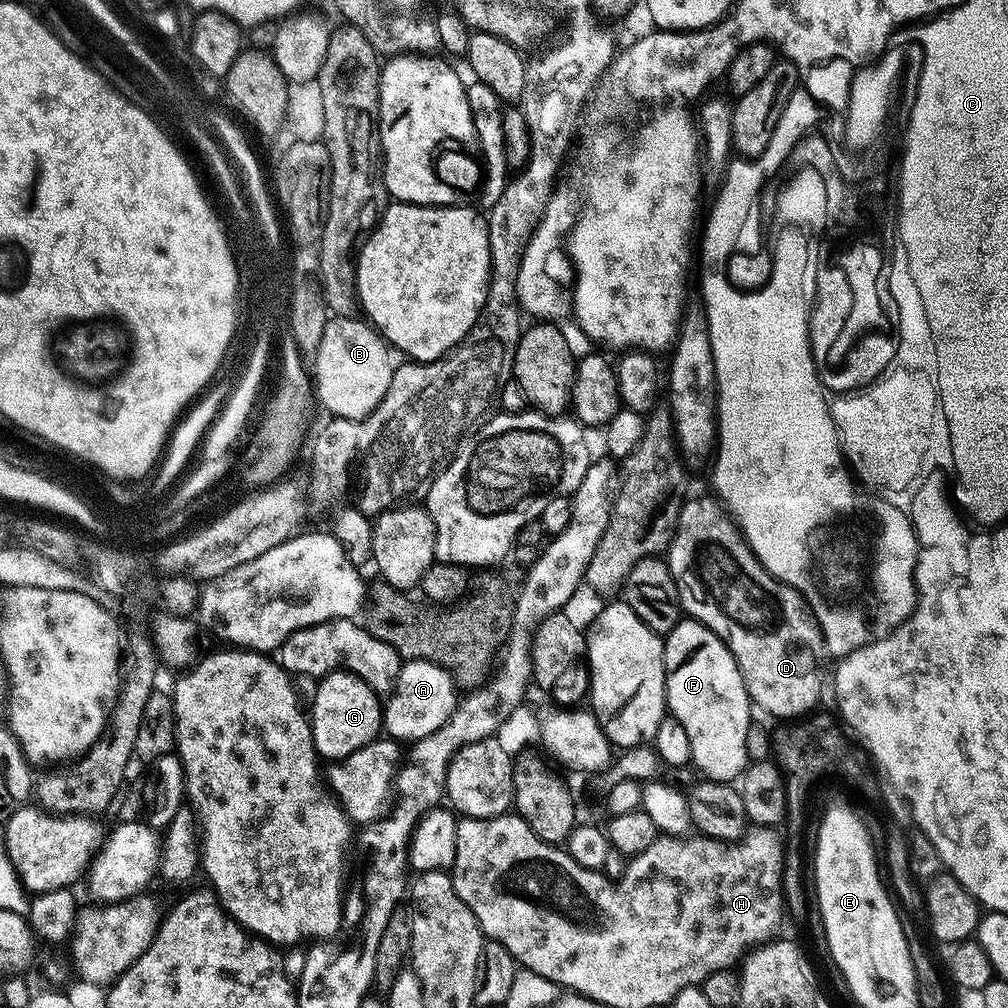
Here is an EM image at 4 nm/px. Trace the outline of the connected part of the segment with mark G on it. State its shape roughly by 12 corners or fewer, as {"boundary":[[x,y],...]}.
{"boundary":[[337,670],[312,696],[317,757],[344,760],[382,732],[382,700]]}

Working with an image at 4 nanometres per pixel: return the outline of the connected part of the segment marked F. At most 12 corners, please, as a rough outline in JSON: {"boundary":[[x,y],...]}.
{"boundary":[[681,619],[664,694],[695,771],[735,781],[754,721],[727,644]]}

